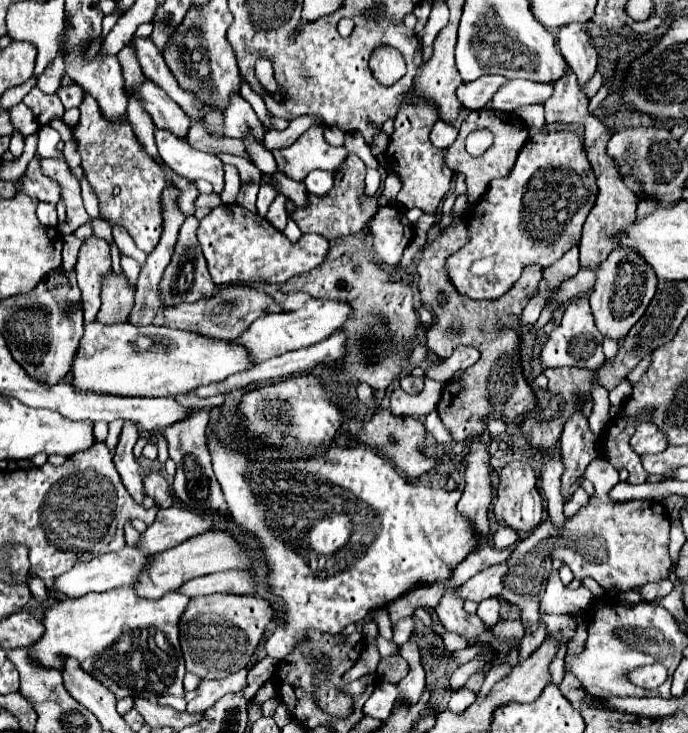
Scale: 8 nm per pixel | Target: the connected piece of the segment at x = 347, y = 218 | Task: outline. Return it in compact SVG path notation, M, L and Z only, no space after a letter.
M349 153L345 163L335 171L335 187L329 191L329 195L321 199L311 195L309 207L297 209L293 213L291 219L297 223L301 233L317 233L329 241L359 233L377 211L377 199L365 195L365 169L367 169L365 163L355 153Z

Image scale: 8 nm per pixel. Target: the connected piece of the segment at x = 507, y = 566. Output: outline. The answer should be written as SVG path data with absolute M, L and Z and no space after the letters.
M595 457L585 469L585 477L595 485L595 495L589 503L579 509L575 517L565 519L563 529L555 529L553 521L547 519L521 539L509 559L493 565L459 587L459 595L467 601L481 603L489 597L503 597L511 605L519 607L521 621L531 627L539 621L539 599L545 591L545 581L551 573L551 563L557 551L567 551L567 565L575 575L595 579L603 589L615 587L625 593L645 583L657 583L669 577L671 557L667 551L669 543L669 511L655 499L639 499L629 503L611 501L609 491L617 485L617 469L603 457Z

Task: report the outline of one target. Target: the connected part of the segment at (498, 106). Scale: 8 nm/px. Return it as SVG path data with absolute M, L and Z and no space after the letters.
M515 79L503 83L495 97L491 99L491 109L495 111L515 111L521 105L545 103L553 93L553 83L535 83L527 79Z

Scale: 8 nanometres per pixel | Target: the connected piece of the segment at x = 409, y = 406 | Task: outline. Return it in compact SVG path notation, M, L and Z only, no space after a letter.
M425 377L425 387L419 395L409 395L401 387L391 393L391 413L397 415L411 415L411 417L425 417L427 413L435 411L437 401L441 397L443 383L431 381Z

